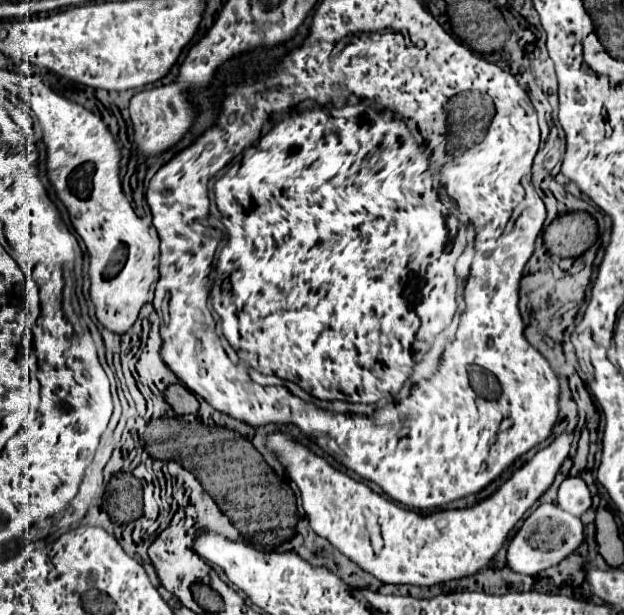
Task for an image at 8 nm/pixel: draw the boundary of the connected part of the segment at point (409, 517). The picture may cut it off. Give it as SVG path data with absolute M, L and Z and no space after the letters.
M563 428L549 446L527 460L495 494L475 506L419 514L333 468L325 458L297 442L291 434L275 430L265 436L265 448L301 490L303 508L311 528L381 582L413 586L433 586L463 578L477 574L479 568L487 566L495 552L507 542L523 514L551 486L561 462L569 454L571 442L573 432Z

